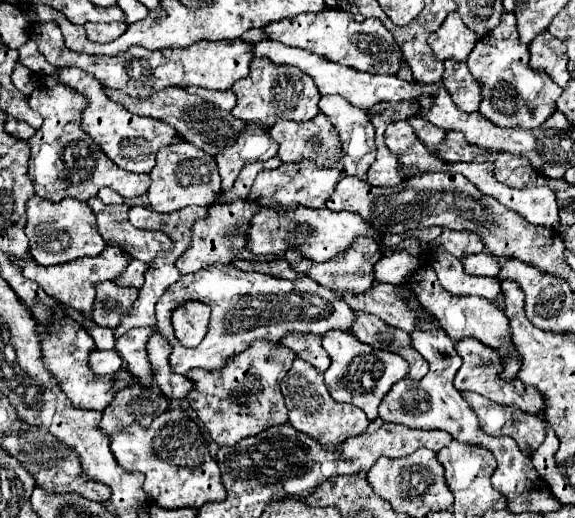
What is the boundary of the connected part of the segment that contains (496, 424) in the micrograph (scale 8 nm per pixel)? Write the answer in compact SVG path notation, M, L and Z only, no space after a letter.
M462 392L462 396L478 414L480 426L486 434L512 436L520 450L528 456L532 456L532 452L544 442L546 424L540 416L524 414L520 410L512 410L510 406L500 406L476 392Z

